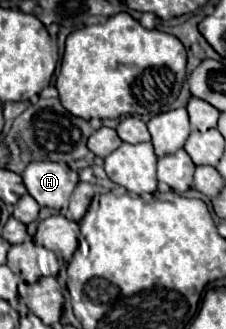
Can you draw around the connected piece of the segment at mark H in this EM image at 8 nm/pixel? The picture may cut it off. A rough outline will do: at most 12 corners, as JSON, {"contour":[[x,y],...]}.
{"contour":[[30,162],[22,180],[40,206],[62,210],[78,172],[62,162]]}

